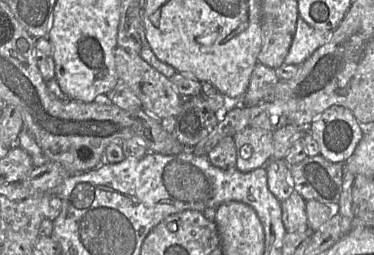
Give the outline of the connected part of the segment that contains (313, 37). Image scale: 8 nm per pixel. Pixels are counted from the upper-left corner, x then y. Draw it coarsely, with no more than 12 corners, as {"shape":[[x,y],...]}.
{"shape":[[298,17],[284,64],[301,65],[330,41],[321,31]]}

